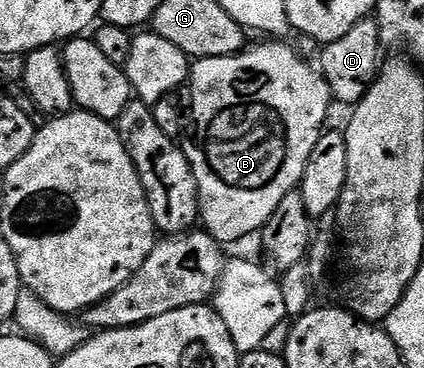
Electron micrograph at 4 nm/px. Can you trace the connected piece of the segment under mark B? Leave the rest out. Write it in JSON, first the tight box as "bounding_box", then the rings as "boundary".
{"bounding_box":[184,40,332,244],"boundary":[[[262,40],[259,46],[247,45],[239,54],[220,56],[219,58],[200,58],[190,67],[188,85],[192,92],[192,116],[190,117],[192,125],[188,131],[188,137],[185,139],[184,149],[188,156],[188,164],[196,176],[201,225],[204,227],[205,233],[212,235],[220,244],[238,242],[241,238],[248,237],[249,234],[257,235],[262,226],[268,224],[272,212],[276,212],[276,208],[280,205],[280,200],[284,200],[284,196],[295,193],[301,187],[304,168],[308,168],[308,156],[312,156],[312,148],[316,148],[316,144],[324,132],[324,127],[327,125],[325,122],[326,117],[330,114],[332,99],[326,77],[322,74],[321,69],[314,67],[313,70],[292,47],[285,46],[286,44],[282,40]]]}

